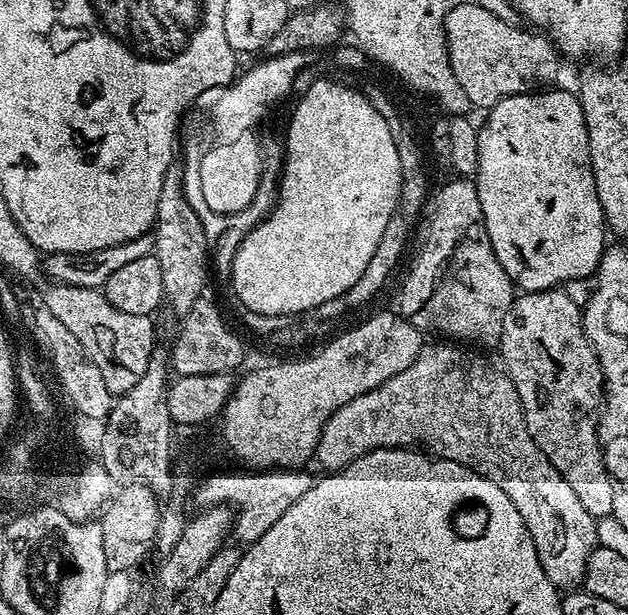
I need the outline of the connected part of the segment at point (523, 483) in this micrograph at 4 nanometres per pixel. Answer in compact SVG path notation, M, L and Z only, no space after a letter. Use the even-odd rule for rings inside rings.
M461 344L441 345L445 346L422 345L411 368L403 368L399 376L391 376L391 380L379 384L379 388L363 392L363 396L355 396L355 400L335 411L321 432L315 462L322 466L322 471L336 472L344 470L372 450L420 448L434 458L446 458L455 464L463 464L479 476L491 480L491 484L499 484L499 488L507 492L511 504L515 504L519 516L523 516L527 532L531 532L531 540L537 549L539 564L543 564L543 572L547 572L547 580L565 592L580 587L585 580L587 560L599 545L598 519L592 518L587 508L583 508L571 484L559 476L535 440L531 440L519 392L515 392L515 384L504 365L496 361L493 363L487 355L476 354L473 351L476 349Z

